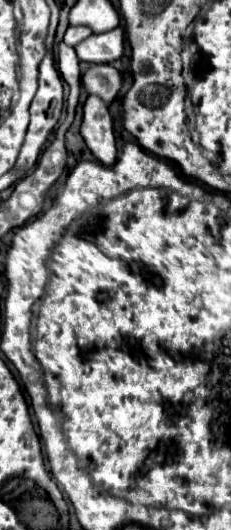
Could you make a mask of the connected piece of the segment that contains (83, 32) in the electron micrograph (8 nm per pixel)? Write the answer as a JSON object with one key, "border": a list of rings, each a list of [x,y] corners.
{"border":[[[69,26],[67,32],[65,32],[63,42],[69,44],[69,46],[75,46],[75,44],[79,44],[81,40],[85,40],[89,34],[93,34],[93,32],[91,32],[87,26]]]}

